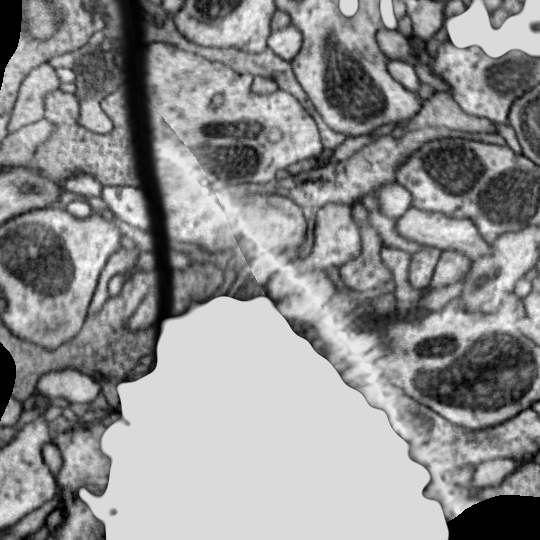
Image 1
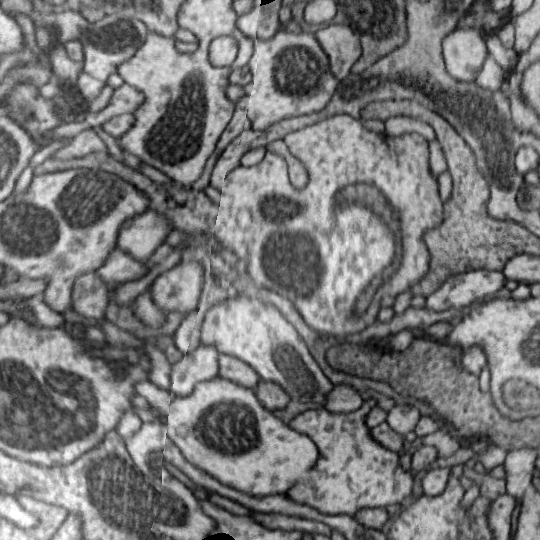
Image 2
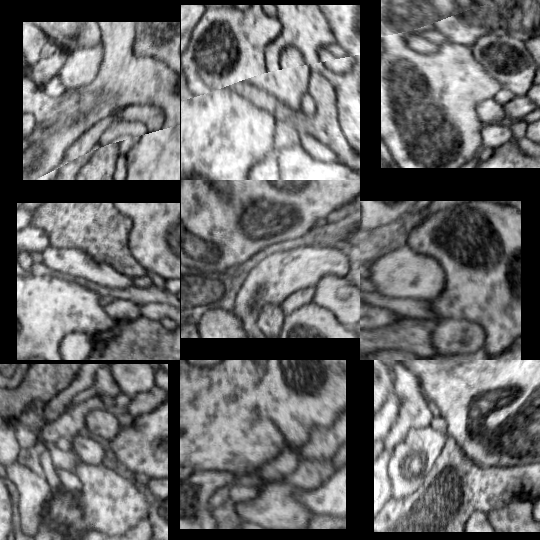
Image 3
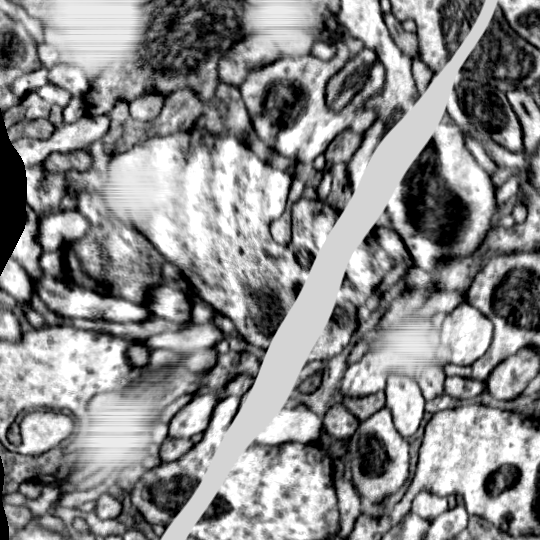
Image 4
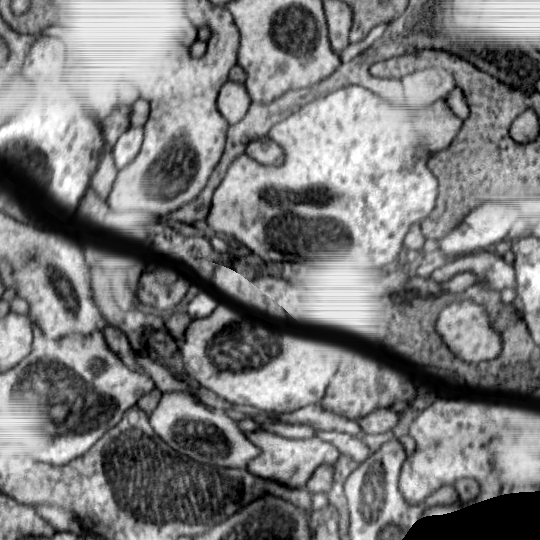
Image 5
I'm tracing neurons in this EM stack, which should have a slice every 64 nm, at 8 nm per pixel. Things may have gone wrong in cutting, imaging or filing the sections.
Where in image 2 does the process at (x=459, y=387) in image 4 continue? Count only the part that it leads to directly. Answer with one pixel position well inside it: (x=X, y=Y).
(x=179, y=290)

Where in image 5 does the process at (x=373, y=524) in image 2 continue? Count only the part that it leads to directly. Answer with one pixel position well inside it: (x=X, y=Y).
(x=383, y=421)

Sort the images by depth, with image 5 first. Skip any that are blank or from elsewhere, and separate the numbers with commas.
5, 1, 2, 3, 4

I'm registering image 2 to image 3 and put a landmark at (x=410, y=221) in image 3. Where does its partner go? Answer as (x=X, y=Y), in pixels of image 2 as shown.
(x=155, y=178)

